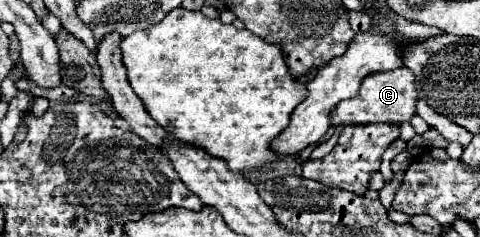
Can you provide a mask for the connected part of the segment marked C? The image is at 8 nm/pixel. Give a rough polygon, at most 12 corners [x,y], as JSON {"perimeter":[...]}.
{"perimeter":[[409,68],[363,80],[359,96],[335,108],[333,124],[399,124],[419,92]]}

